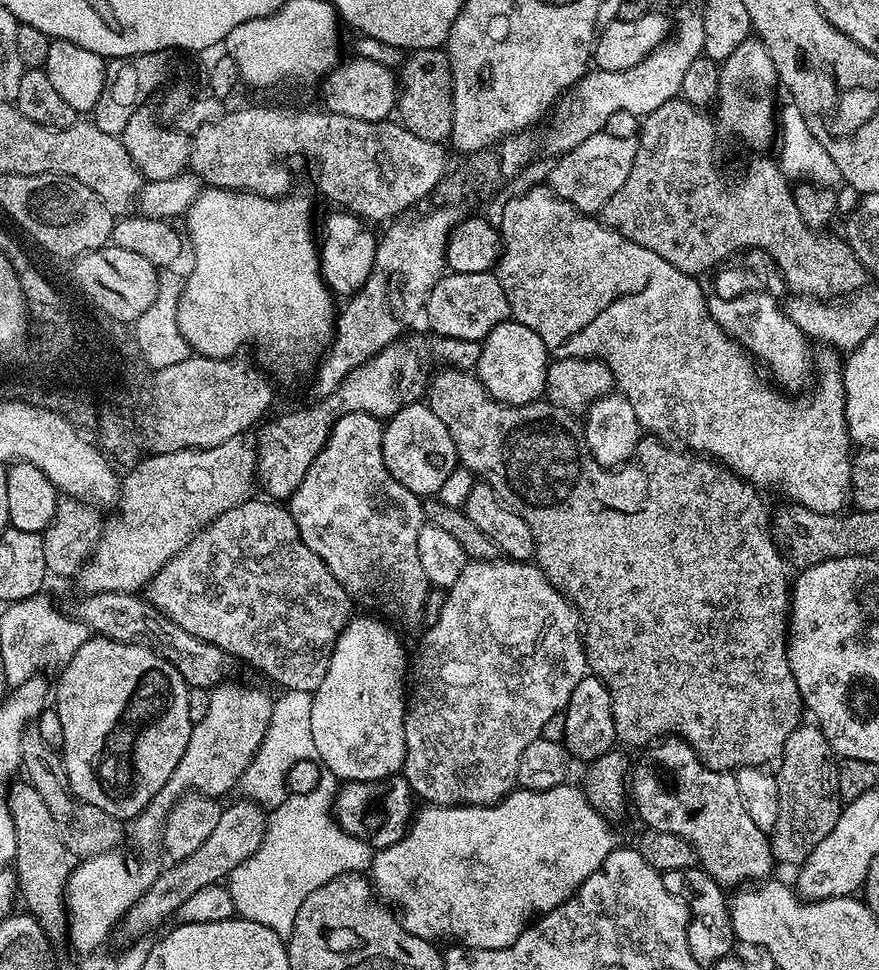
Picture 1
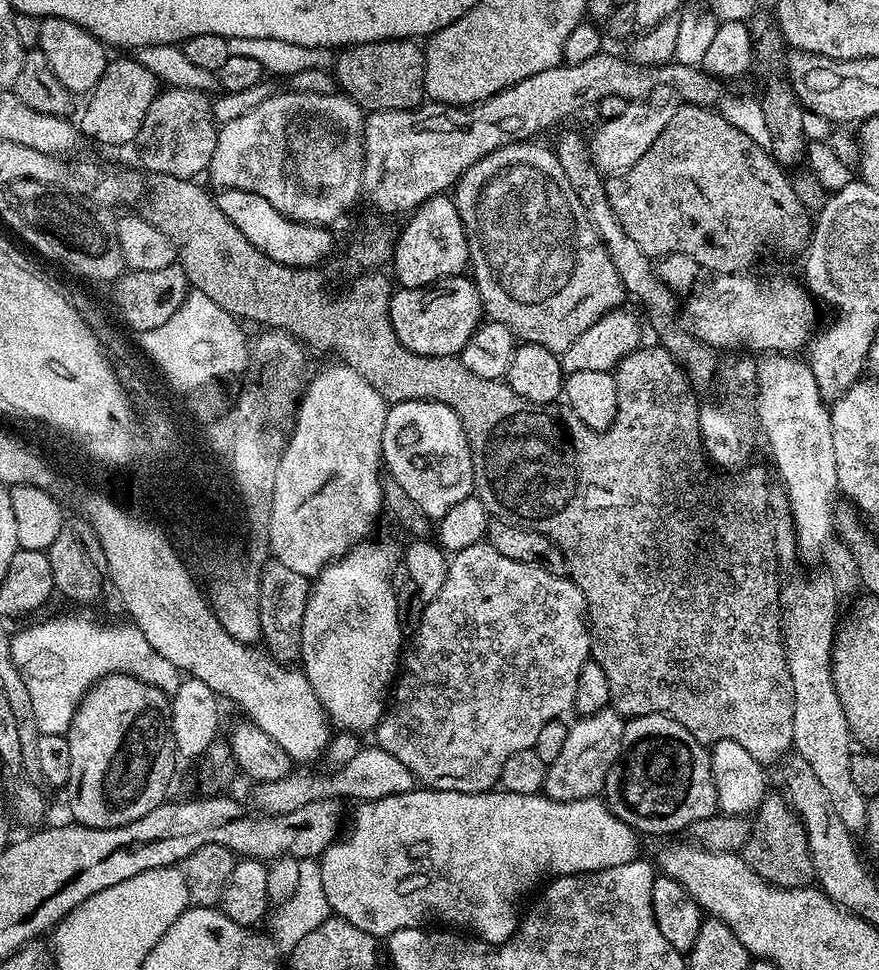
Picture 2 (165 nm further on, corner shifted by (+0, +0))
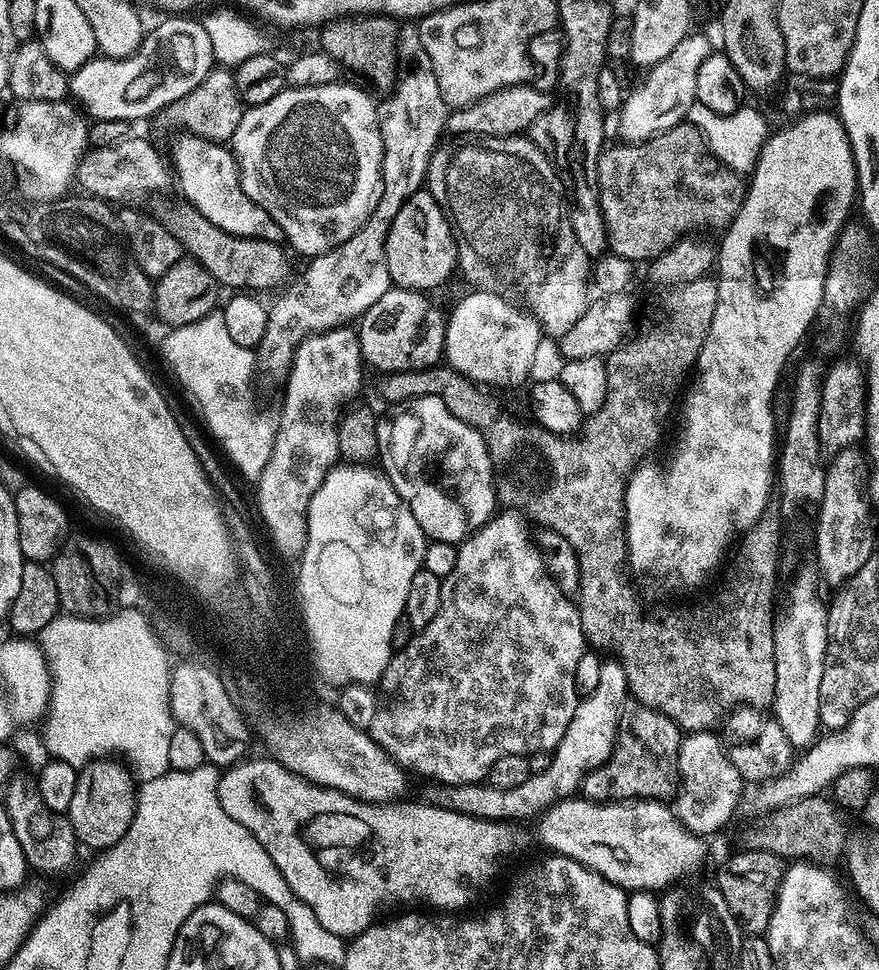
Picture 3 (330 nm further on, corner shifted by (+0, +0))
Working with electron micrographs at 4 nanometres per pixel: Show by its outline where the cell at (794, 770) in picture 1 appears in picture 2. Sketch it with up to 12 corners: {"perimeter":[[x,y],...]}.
{"perimeter":[[765,795],[744,860],[768,884],[813,883],[804,825]]}

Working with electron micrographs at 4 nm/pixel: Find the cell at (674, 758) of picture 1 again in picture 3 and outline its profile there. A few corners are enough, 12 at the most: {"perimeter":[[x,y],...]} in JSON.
{"perimeter":[[635,702],[588,774],[597,802],[671,801],[681,729]]}

